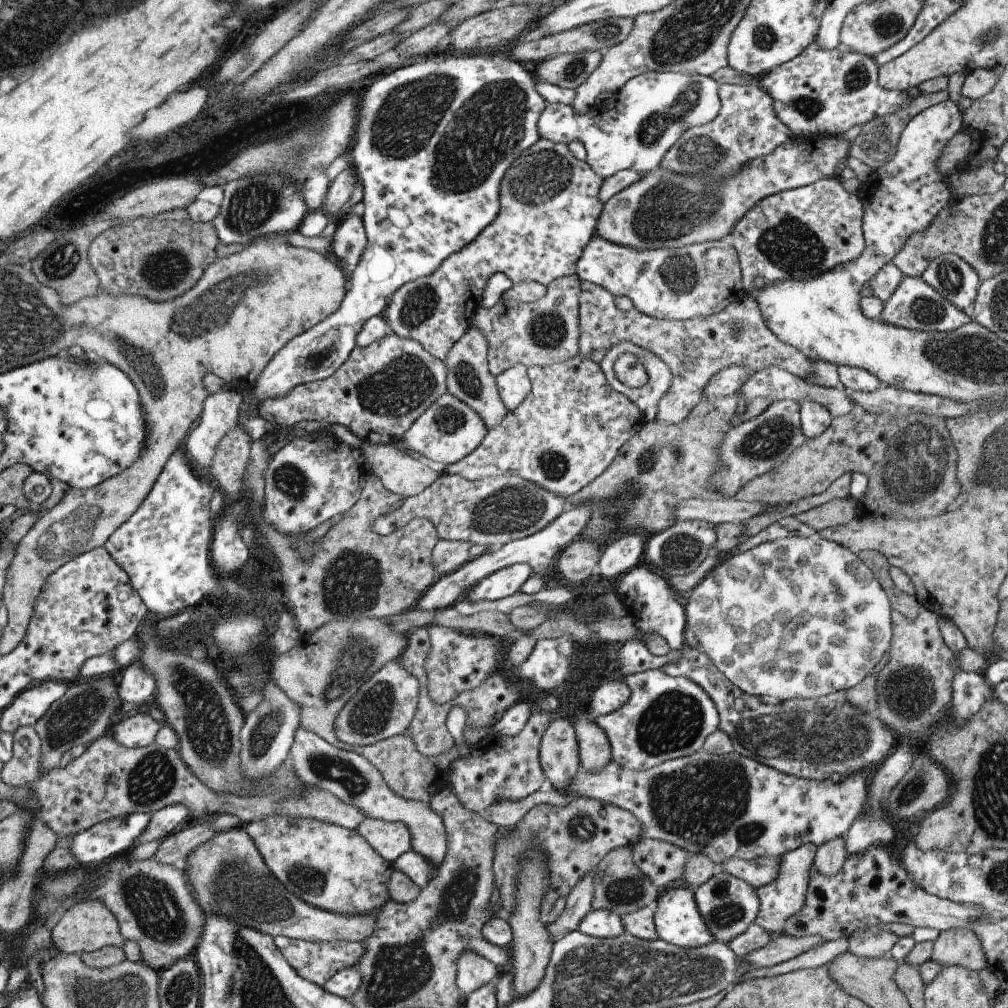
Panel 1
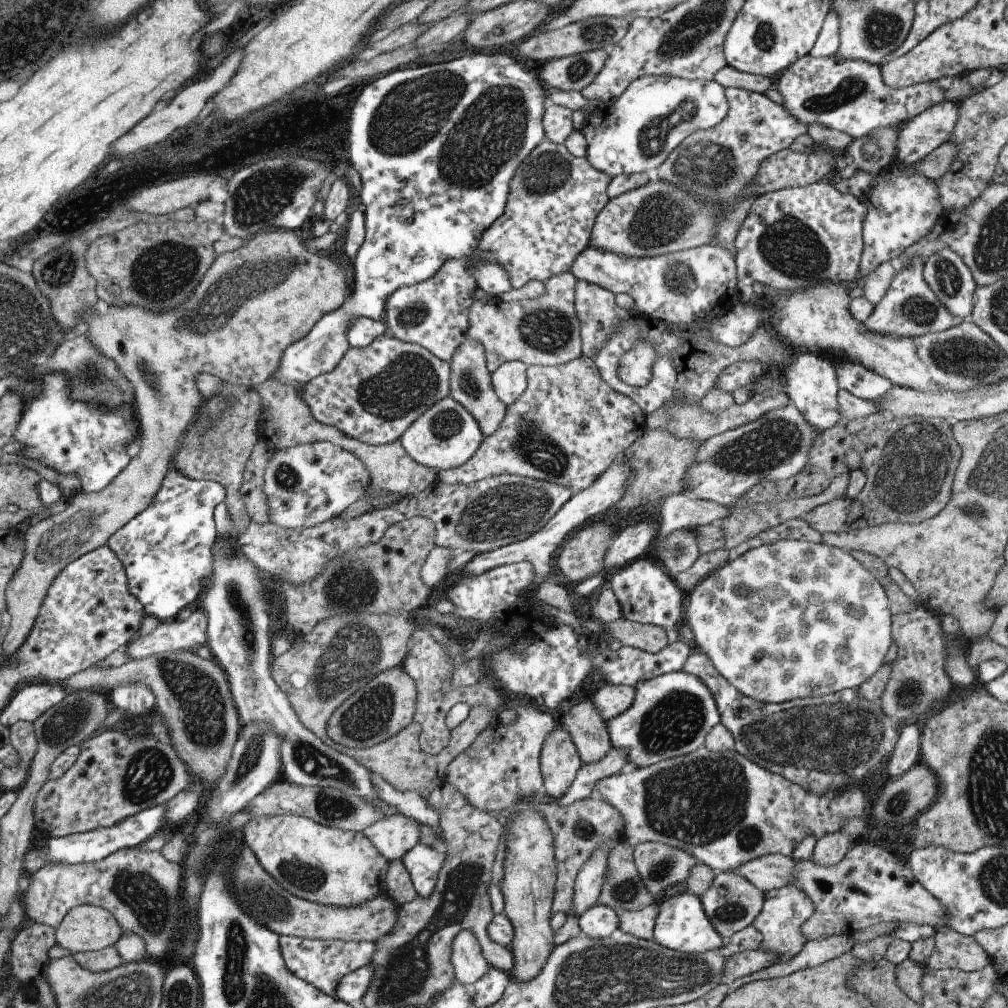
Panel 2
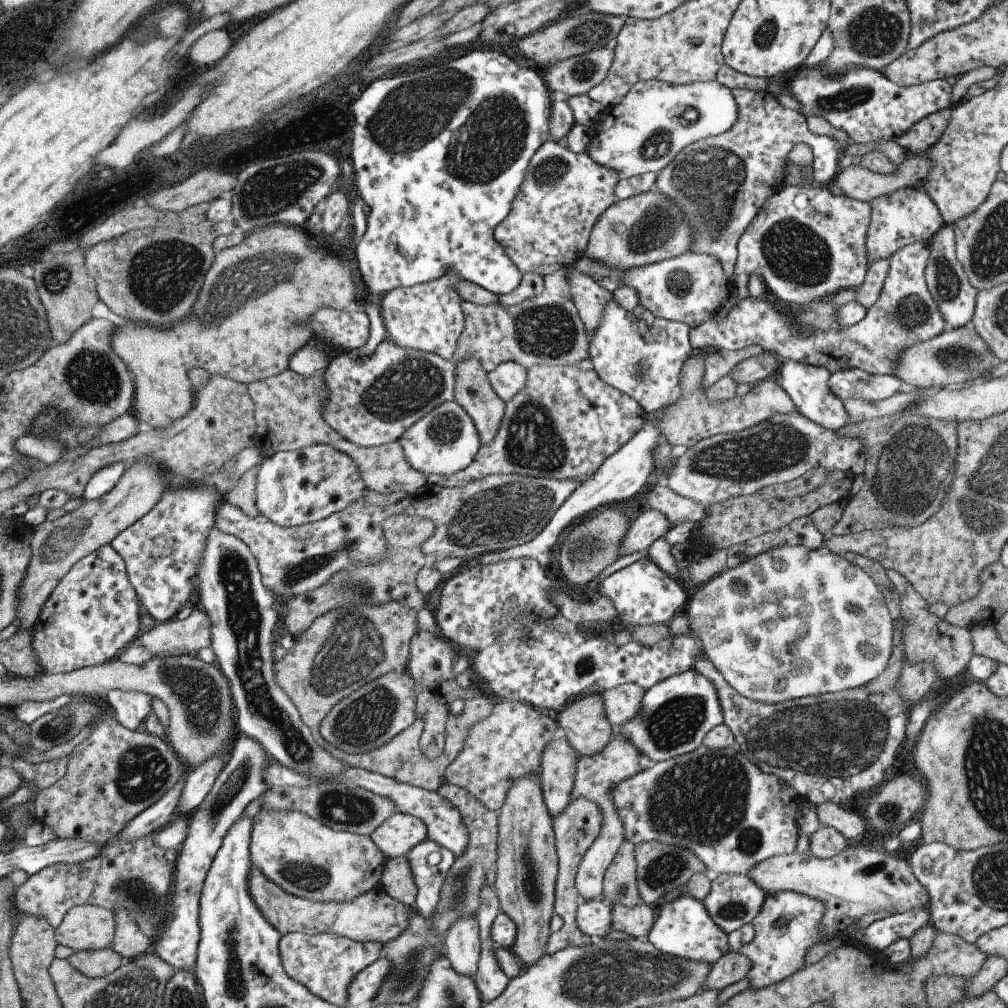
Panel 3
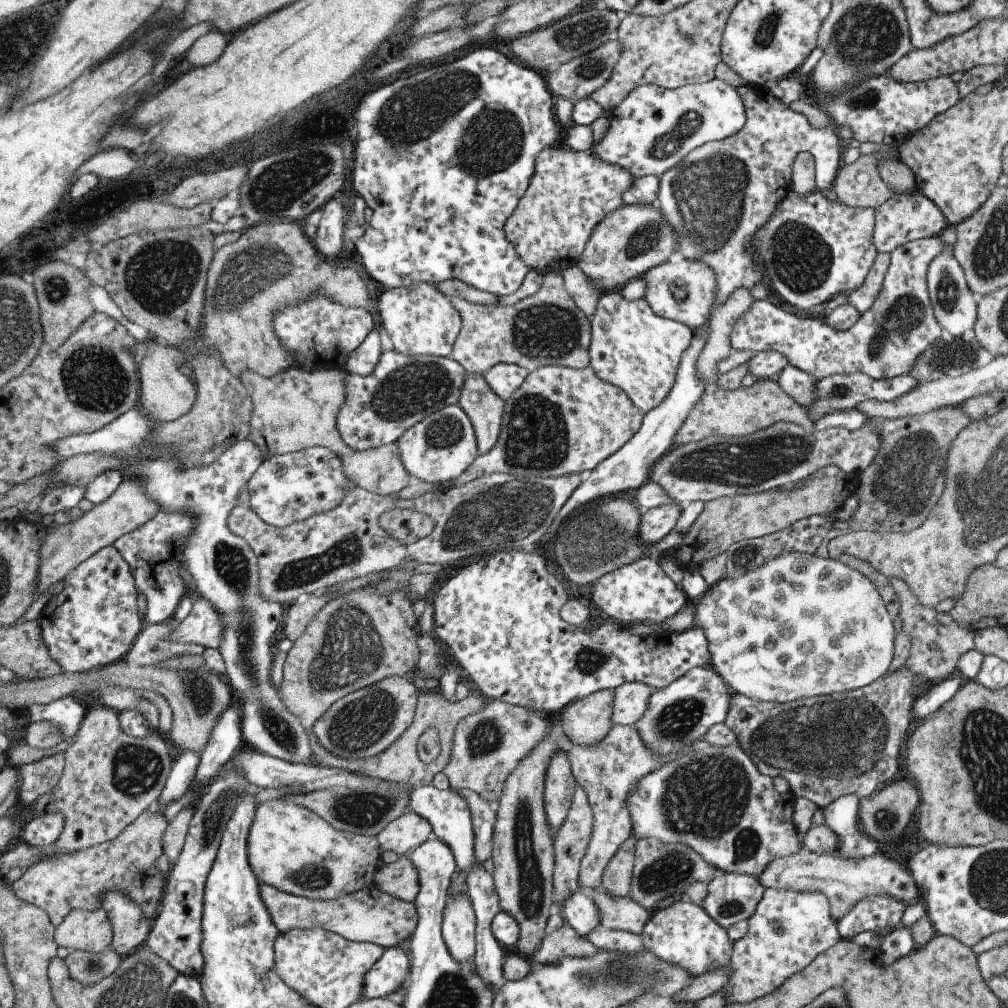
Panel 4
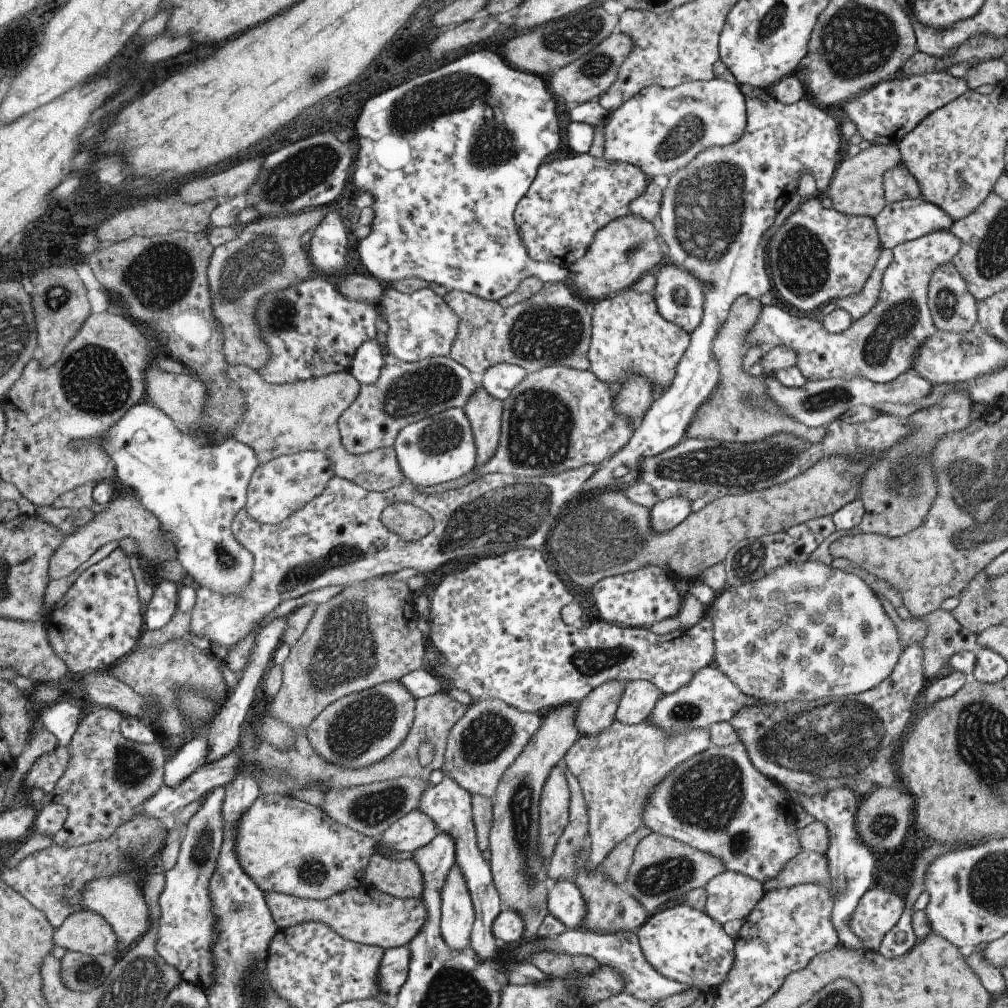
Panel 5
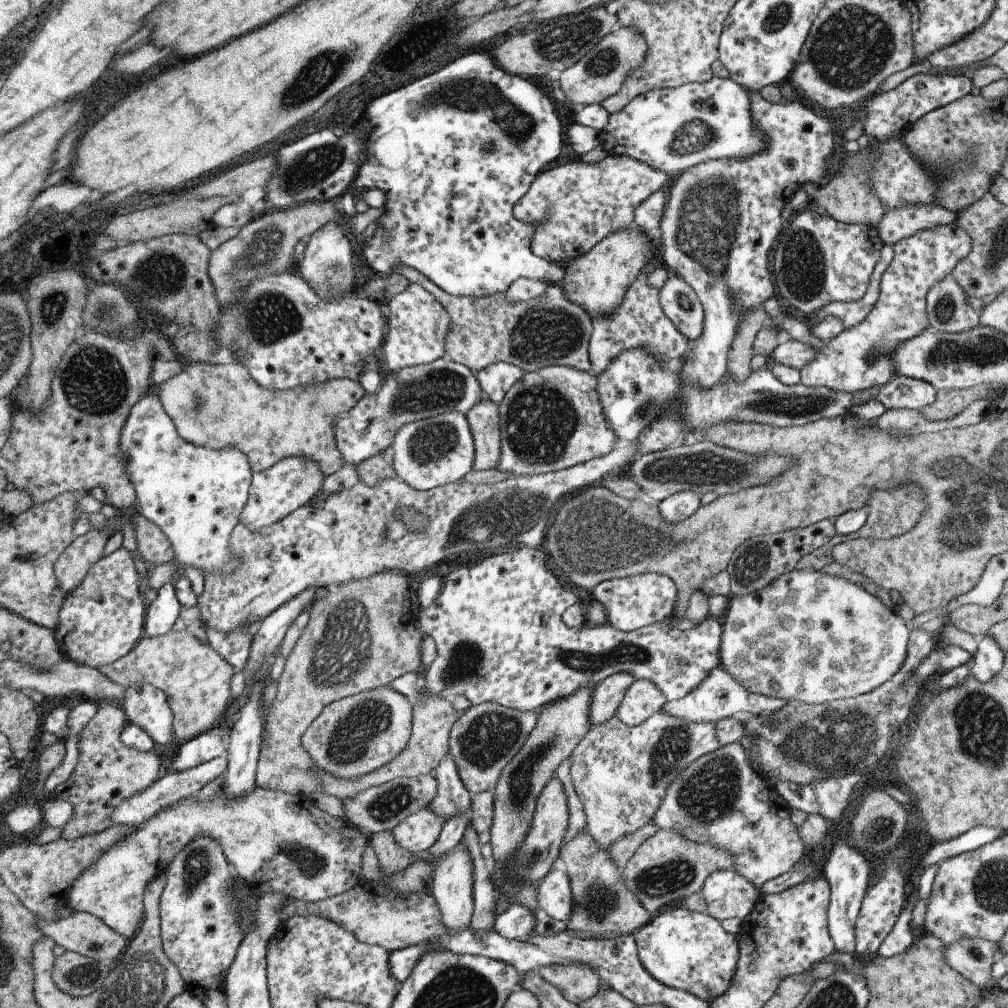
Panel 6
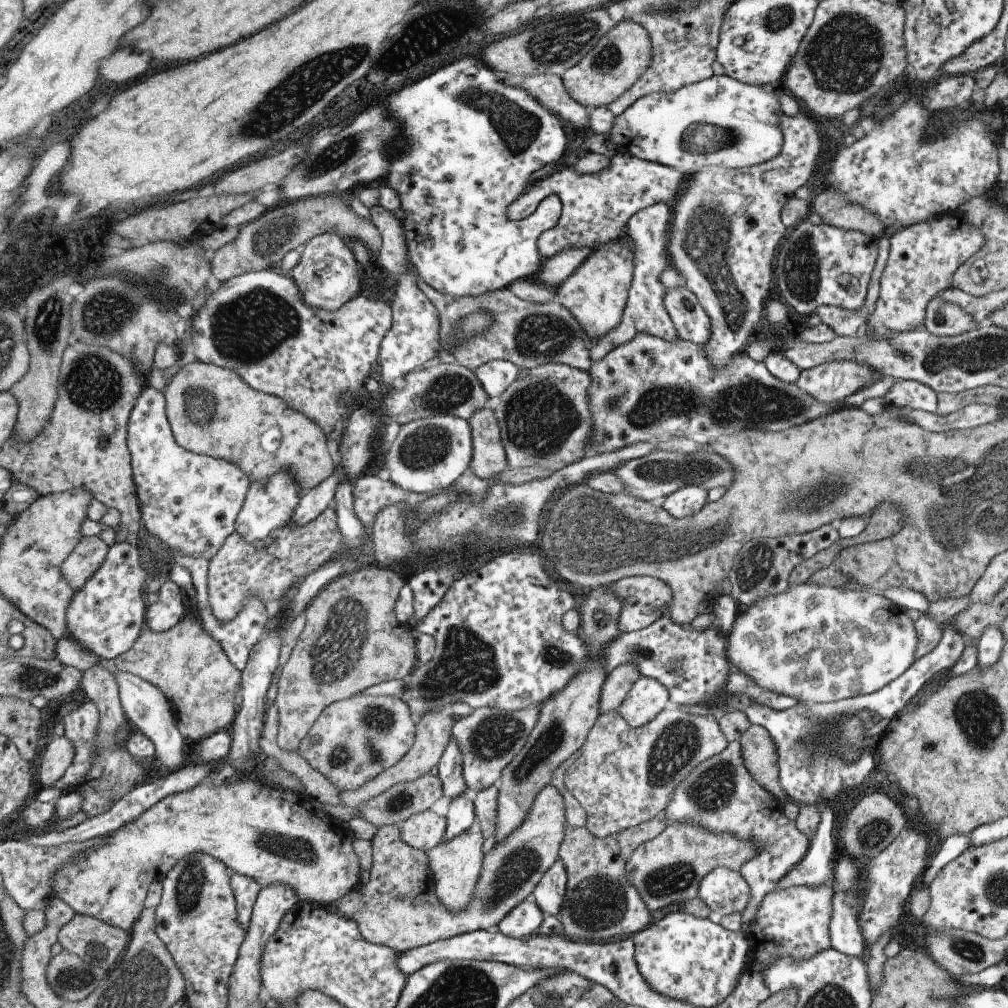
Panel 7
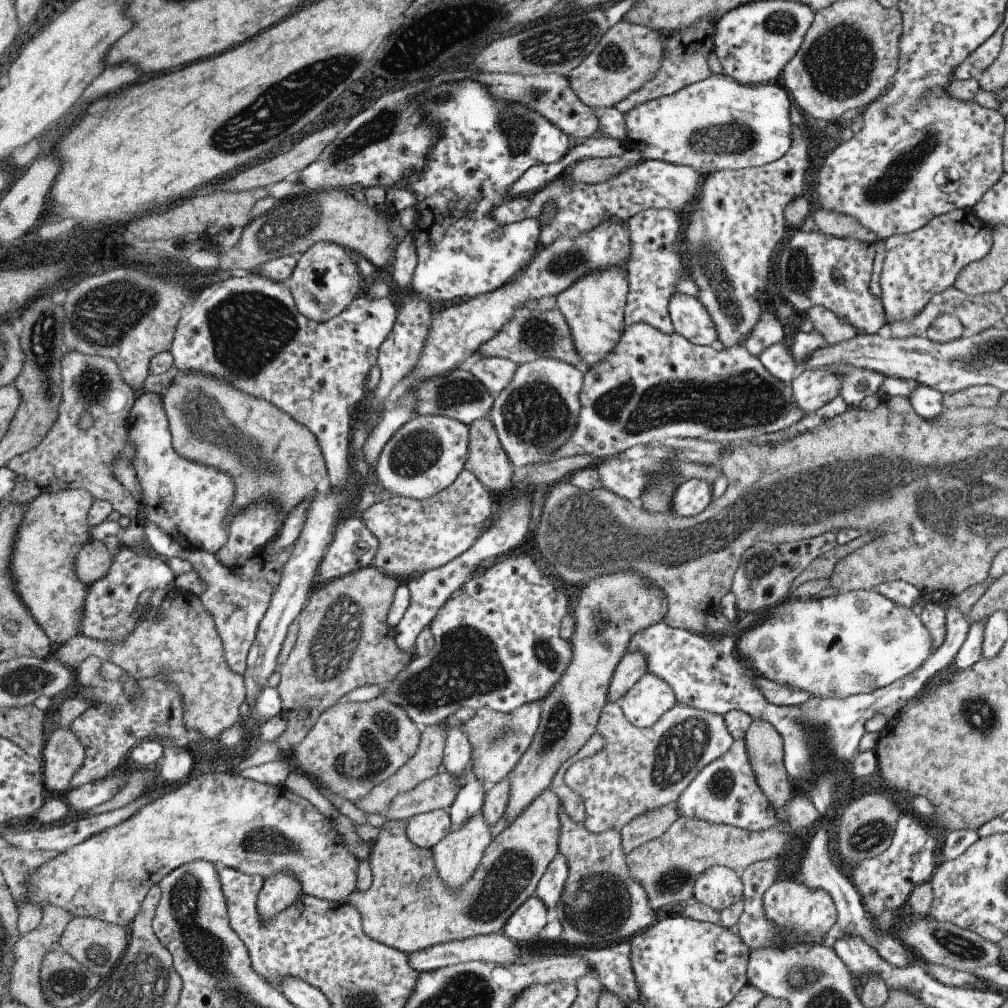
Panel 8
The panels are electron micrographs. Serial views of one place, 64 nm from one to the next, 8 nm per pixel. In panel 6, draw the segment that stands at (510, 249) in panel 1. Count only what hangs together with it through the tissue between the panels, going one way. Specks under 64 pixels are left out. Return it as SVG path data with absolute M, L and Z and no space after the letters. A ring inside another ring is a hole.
M608 155L594 165L583 164L579 158L565 163L540 172L530 189L513 207L513 216L516 219L537 226L537 232L531 241L533 254L552 264L570 264L570 260L589 252L610 234L627 228L633 223L635 211L642 202L650 199L652 194L658 193L661 189L668 190L677 175L672 176L634 158L621 155ZM411 283L404 292L390 297L390 302L385 306L388 325L380 349L382 371L396 375L405 367L429 364L440 359L445 351L445 337L450 323L447 311L417 283Z

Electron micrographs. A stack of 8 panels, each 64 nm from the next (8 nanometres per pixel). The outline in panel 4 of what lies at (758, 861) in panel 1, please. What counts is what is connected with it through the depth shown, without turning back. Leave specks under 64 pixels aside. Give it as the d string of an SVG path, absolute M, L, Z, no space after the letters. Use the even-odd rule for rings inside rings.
M802 846L801 852L777 859L758 879L765 889L789 889L792 891L817 891L823 893L831 907L831 918L840 921L867 895L891 897L905 906L922 902L919 889L906 867L896 860L886 858L880 851L860 861L852 861L835 855L818 855Z

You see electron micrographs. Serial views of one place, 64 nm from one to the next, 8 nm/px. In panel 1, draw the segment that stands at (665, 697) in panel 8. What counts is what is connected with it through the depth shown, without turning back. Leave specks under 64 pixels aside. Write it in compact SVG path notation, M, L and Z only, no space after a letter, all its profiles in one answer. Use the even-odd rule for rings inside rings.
M612 680L595 690L588 710L593 717L610 714L622 708L630 698L630 688L623 681Z

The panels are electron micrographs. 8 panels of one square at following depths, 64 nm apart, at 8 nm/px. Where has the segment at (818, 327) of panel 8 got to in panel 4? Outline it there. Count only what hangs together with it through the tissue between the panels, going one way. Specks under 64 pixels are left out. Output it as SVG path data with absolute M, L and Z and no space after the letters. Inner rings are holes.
M890 253L878 254L870 273L859 290L848 295L848 305L851 305L860 315L865 314L876 301L883 286L891 262Z

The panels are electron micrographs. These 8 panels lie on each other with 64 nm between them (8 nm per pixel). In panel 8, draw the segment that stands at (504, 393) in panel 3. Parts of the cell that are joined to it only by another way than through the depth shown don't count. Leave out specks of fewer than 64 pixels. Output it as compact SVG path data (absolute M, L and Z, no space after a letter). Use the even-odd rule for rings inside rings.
M502 357L475 359L467 370L478 379L484 388L497 396L510 384L518 365Z

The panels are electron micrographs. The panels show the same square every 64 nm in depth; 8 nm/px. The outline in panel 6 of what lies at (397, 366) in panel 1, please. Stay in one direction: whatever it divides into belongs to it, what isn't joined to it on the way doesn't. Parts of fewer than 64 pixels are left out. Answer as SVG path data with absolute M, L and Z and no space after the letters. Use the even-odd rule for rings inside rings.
M442 358L434 362L414 367L405 367L396 375L388 375L384 384L374 394L366 394L350 411L341 415L334 424L337 448L343 459L343 466L334 475L322 482L322 487L311 502L326 499L341 489L355 486L359 481L359 463L372 459L375 455L389 450L395 434L406 424L430 419L441 413L456 411L466 414L484 400L484 392L479 381L466 366Z

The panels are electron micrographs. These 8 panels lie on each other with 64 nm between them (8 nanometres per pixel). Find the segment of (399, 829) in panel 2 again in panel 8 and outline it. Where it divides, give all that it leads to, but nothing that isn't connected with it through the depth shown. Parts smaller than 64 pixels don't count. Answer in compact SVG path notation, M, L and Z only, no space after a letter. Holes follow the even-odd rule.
M446 809L421 813L407 820L407 836L418 847L432 849L438 845L451 831L453 823Z

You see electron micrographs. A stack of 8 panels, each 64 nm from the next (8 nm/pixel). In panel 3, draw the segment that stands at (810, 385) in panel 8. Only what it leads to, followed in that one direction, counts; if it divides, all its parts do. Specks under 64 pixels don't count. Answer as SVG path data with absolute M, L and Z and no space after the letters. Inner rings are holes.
M916 242L900 248L889 258L890 270L878 300L868 309L866 318L851 327L842 330L816 330L812 334L806 334L792 317L788 318L784 312L774 310L772 304L750 296L739 299L722 322L712 320L690 327L692 349L695 351L713 347L738 350L760 344L764 351L776 353L782 364L796 360L802 364L808 362L812 366L824 366L830 373L858 368L868 374L892 375L898 366L900 354L906 348L932 340L947 328L946 320L930 294L925 279L925 268L932 248L928 242Z

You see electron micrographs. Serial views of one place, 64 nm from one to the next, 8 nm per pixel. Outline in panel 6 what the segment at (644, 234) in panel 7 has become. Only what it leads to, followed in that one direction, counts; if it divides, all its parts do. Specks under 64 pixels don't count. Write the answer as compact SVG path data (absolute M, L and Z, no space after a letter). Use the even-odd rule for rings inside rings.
M661 189L658 193L652 194L650 199L642 202L642 205L635 211L633 223L646 235L652 238L654 252L657 253L661 246L659 244L661 234L661 223L663 210L668 198L667 190ZM652 258L650 264L641 270L637 280L626 292L623 304L615 311L615 314L608 319L594 317L592 333L589 343L589 362L591 363L592 374L598 376L608 367L611 359L620 352L644 347L652 354L656 353L659 361L670 367L670 364L677 362L679 357L684 356L690 350L690 342L677 329L677 326L670 321L670 318L662 311L659 297L660 292L654 286L648 284L648 276L657 265L662 265L660 258Z

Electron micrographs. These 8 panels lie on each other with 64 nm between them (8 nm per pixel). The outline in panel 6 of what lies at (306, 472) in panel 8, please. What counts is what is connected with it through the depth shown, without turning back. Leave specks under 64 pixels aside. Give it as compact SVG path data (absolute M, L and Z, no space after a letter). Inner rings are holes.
M188 363L184 366L183 372L177 376L172 376L160 385L152 385L152 389L159 396L165 414L175 425L177 434L190 445L201 447L202 449L223 450L235 449L242 452L247 457L251 472L262 473L270 469L283 459L297 457L313 461L319 472L324 476L334 475L343 466L343 459L337 448L335 440L334 424L344 413L350 411L364 397L367 392L363 390L361 384L349 379L337 379L327 381L324 385L314 385L314 396L286 396L286 408L284 412L276 414L254 414L254 402L246 402L246 398L238 396L238 390L222 374L216 370L220 365L202 366L202 364Z

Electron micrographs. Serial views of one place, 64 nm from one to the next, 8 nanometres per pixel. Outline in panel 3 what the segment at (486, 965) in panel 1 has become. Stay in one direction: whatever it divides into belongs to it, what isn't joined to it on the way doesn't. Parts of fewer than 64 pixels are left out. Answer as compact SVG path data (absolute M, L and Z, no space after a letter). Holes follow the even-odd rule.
M474 916L458 918L444 936L446 957L450 966L460 976L474 978L478 972L478 960L482 946L479 936L479 924Z

